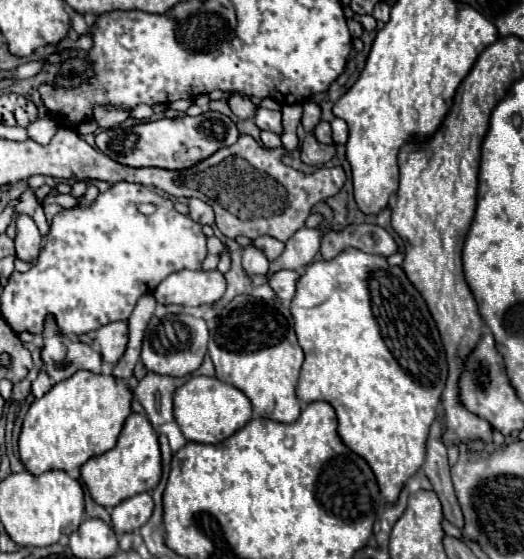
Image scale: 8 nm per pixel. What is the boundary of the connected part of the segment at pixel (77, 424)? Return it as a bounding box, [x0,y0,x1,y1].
[19,371,133,475]

